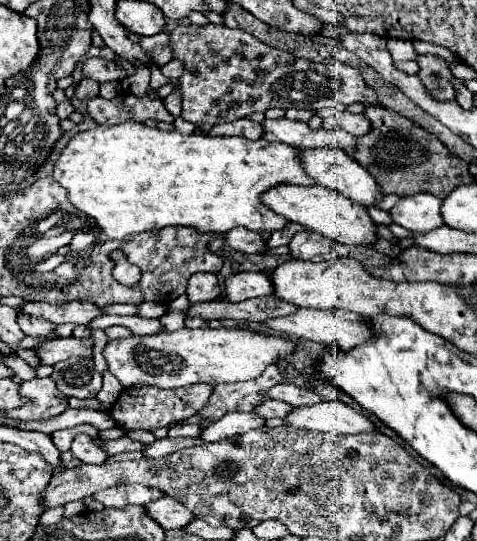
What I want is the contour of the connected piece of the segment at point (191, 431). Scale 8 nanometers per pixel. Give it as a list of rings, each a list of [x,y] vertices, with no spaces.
[[[172,425],[168,431],[168,437],[196,437],[200,433],[198,425]]]

